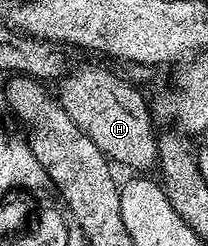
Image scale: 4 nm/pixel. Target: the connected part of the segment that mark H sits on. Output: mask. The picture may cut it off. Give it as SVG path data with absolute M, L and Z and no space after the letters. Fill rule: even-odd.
M101 64L74 67L60 81L61 89L56 89L55 95L63 110L67 110L67 118L71 118L71 122L75 122L75 126L79 126L79 130L99 146L108 160L114 165L134 168L137 174L145 174L148 168L158 167L158 133L153 132L153 116L149 113L149 104L141 93L142 89L121 76L108 72Z

